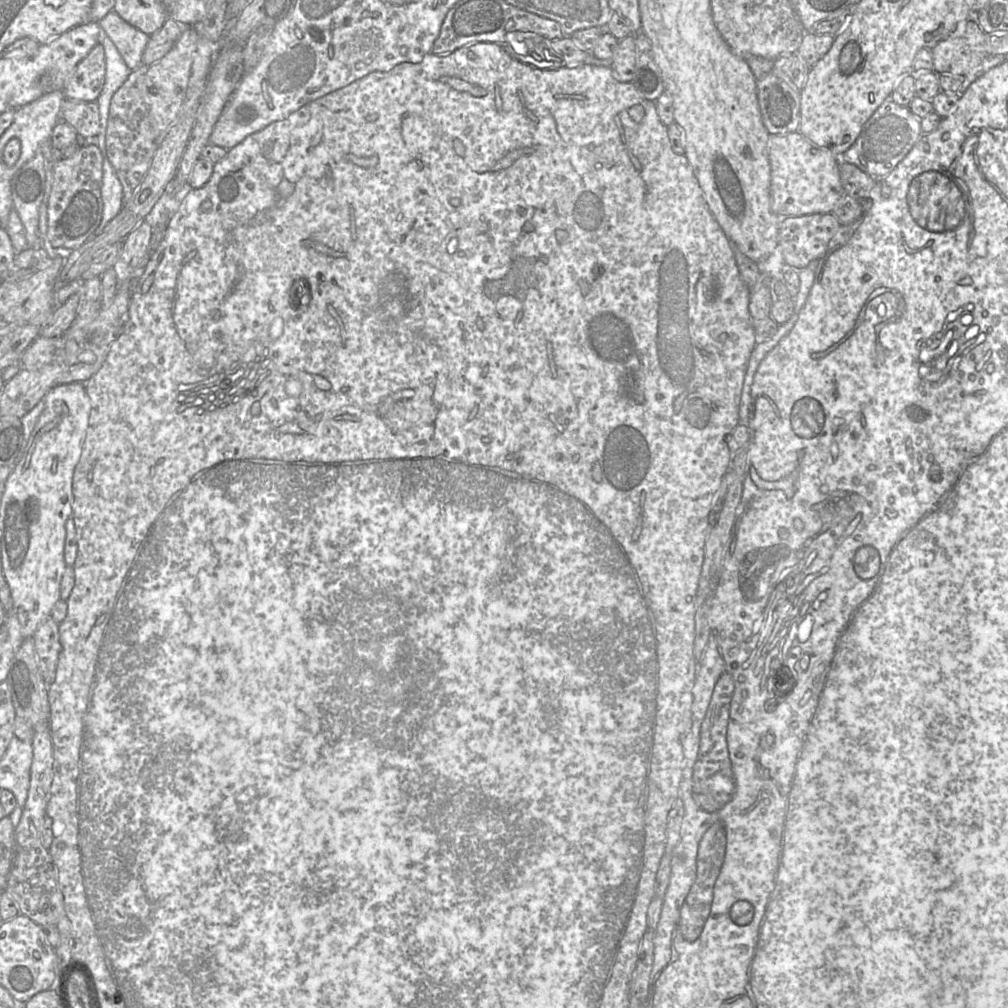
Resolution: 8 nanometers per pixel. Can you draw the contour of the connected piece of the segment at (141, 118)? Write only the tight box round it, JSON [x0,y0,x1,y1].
[106,69,159,205]

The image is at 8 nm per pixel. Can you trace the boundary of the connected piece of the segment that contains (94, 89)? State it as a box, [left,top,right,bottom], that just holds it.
[63,45,106,102]

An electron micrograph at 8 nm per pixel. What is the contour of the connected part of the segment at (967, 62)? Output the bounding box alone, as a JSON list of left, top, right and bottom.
[931,17,995,77]

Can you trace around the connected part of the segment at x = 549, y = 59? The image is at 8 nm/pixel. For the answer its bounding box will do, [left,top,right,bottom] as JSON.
[497,32,591,69]

